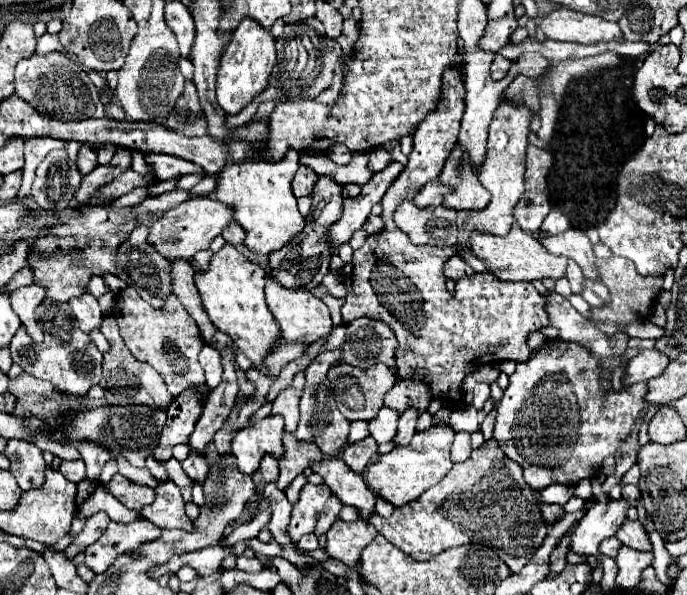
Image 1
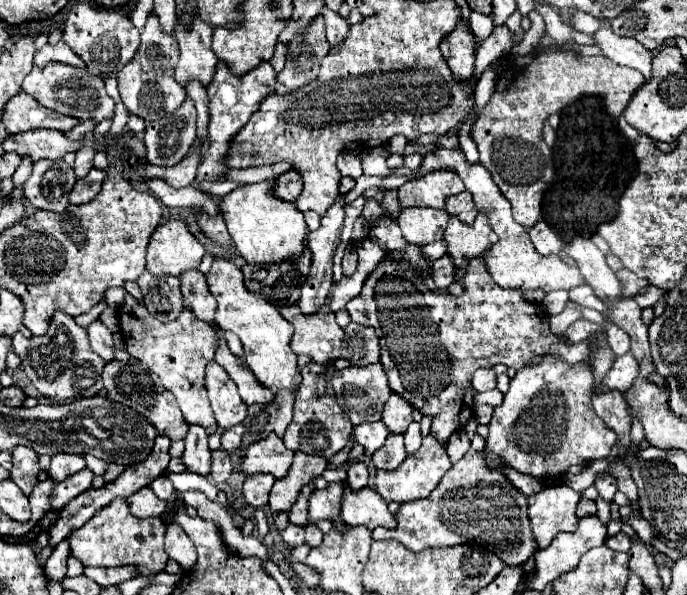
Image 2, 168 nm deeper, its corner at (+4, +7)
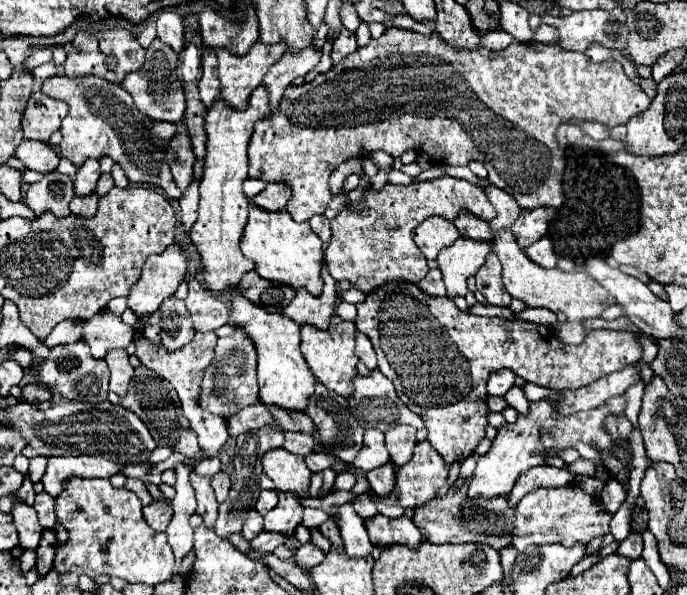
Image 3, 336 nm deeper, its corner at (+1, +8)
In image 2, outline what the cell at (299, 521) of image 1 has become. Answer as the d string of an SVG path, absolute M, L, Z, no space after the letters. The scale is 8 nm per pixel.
M330 482L324 490L314 490L308 500L308 522L318 522L322 518L332 518L334 528L342 528L340 520L340 482Z

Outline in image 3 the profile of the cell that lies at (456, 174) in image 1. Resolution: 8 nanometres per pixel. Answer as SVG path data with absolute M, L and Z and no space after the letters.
M459 215L459 219L455 219L455 227L459 229L459 235L463 235L465 239L485 241L485 243L493 243L493 239L495 239L495 233L489 227L489 223L479 217Z

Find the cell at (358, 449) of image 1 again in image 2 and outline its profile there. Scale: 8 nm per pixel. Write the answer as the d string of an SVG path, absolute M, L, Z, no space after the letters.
M352 462L348 466L348 484L356 490L364 488L368 484L368 466L364 462Z

